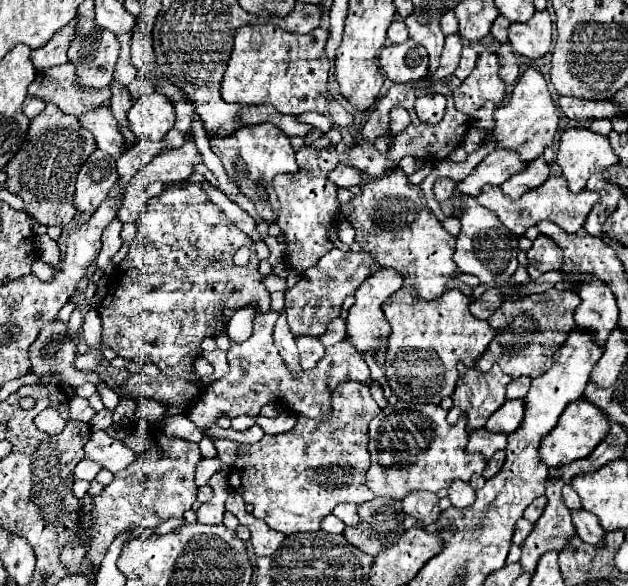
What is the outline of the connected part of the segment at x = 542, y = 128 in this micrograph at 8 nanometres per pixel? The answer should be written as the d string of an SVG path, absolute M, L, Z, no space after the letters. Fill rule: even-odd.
M529 68L519 78L509 102L503 108L495 110L495 126L493 126L495 148L513 150L519 154L523 162L533 162L539 154L543 154L545 146L553 144L553 138L557 134L557 124L559 124L559 114L549 94L547 82L535 68Z

